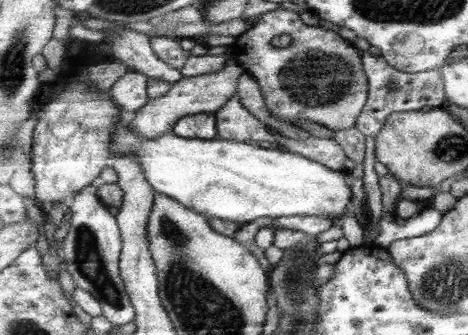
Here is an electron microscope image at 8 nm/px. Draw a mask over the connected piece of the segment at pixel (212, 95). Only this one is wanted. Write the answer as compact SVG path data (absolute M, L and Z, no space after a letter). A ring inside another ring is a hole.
M230 58L229 64L210 75L182 78L171 87L168 94L158 99L151 99L141 110L128 118L129 127L133 133L143 139L158 139L160 135L172 133L177 123L187 115L216 114L238 91L241 75L247 71L235 58Z

